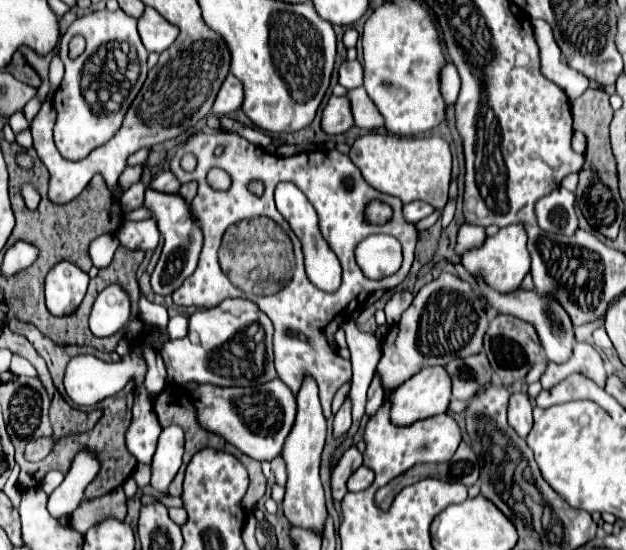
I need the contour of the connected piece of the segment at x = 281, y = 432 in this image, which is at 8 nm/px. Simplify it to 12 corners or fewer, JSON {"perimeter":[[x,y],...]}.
{"perimeter":[[279,378],[197,384],[201,428],[273,460],[297,402]]}

